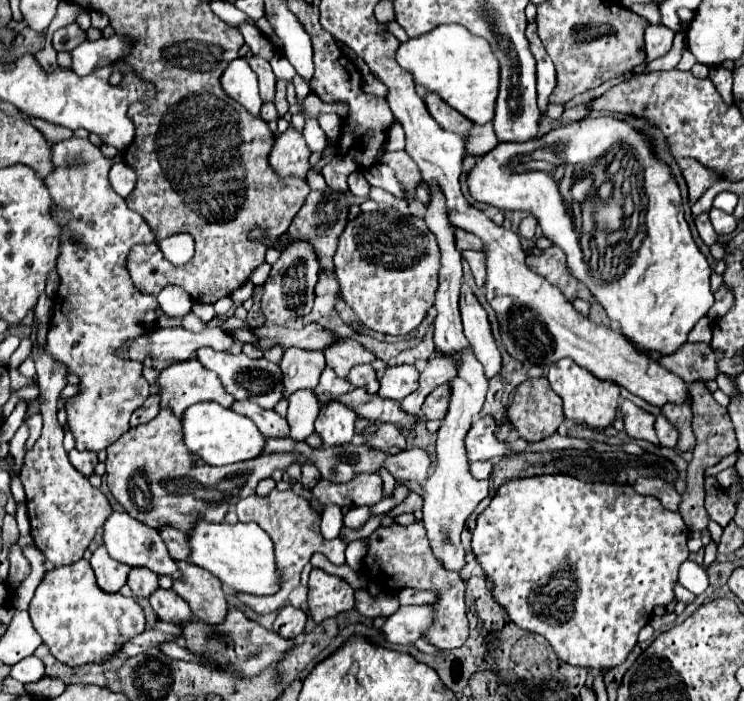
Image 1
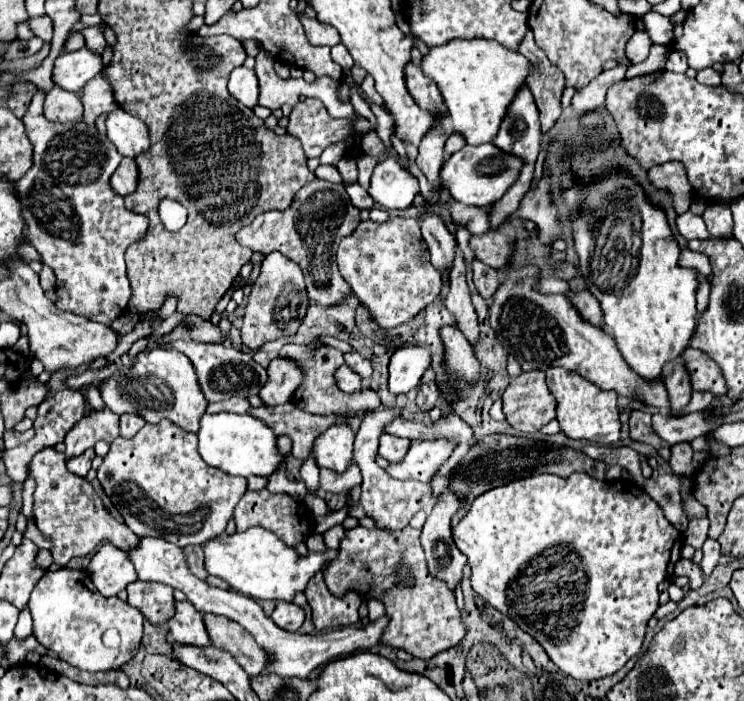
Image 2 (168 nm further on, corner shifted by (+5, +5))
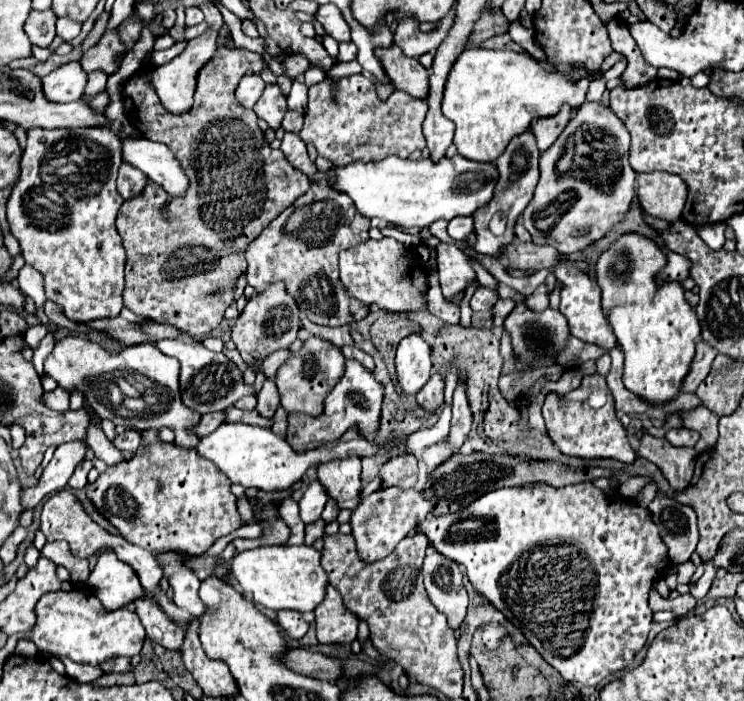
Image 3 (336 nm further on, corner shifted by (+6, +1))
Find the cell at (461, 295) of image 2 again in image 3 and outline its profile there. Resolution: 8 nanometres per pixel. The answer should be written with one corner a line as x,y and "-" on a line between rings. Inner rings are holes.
440,244
438,248
438,272
444,298
454,298
468,286
468,282
476,281
476,274
462,250
454,244

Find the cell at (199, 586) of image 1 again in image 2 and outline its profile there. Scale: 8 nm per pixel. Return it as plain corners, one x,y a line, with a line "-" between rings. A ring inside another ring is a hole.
203,614
203,620
213,646
229,650
235,660
249,672
249,676
261,674
267,668
271,656
267,656
267,652
263,652
259,644
255,644
255,638
245,628
241,628
233,620
225,620
223,616
213,614

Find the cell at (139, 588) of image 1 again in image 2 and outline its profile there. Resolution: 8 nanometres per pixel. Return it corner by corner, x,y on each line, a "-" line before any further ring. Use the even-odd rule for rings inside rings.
137,580
135,584
127,586
127,594
129,594
127,602
155,626
167,624
167,620
175,616
175,600
171,586

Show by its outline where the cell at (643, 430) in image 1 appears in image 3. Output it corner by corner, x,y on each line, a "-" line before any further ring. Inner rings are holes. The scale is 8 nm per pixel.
644,432
638,454
658,464
674,490
688,488
690,476
694,472
694,460
698,456
694,448
676,448
664,438
658,440
652,434

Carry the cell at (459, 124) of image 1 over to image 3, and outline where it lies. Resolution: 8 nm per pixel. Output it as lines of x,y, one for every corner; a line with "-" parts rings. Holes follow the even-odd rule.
400,46
378,50
376,56
380,58
396,90
420,100
428,98
428,72
416,58
408,58

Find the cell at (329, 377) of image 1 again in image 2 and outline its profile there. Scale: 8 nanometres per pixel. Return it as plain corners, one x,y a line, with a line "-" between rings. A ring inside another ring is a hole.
343,364
343,366
341,366
341,370
339,370
337,378
339,378
339,380
337,380
339,388
341,388
343,392
347,392
347,394
363,390
363,380
361,380
361,376
359,376
359,374
355,374
347,364

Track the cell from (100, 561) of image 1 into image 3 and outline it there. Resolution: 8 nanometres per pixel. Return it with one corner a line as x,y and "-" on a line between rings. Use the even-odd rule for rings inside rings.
112,550
100,554
98,564
88,578
88,586
108,610
122,608
142,594
142,584
136,572
126,562
118,560

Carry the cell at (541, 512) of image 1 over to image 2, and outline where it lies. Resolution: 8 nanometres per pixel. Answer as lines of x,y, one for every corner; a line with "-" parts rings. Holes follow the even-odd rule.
579,472
571,474
569,478
559,478
555,474
529,476
483,492
473,500
469,512
461,518
461,522
453,526
453,542
469,558
473,590
493,608
509,616
523,632
531,634
543,646
551,662
555,662
559,670
563,670
567,676
575,680
599,680
611,676
619,672
629,662
629,658
639,654
643,646
647,622
659,606
657,586
659,582
667,580
673,574
673,568
679,562
681,548
683,548
683,536
673,528
671,522
667,522
659,504
655,504
655,500
651,500
651,496
647,496
647,492
643,492
641,486
637,486
631,480
617,480
617,482
597,480
593,476
585,476

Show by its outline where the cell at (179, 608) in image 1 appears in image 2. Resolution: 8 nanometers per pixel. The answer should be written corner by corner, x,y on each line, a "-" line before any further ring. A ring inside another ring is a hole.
175,602
177,614
169,620
169,638
177,644
193,644
193,646
211,646
203,614
191,608
191,602

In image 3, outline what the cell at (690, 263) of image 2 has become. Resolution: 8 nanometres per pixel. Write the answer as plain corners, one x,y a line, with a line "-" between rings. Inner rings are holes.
666,250
666,256
668,256
668,266
658,274
658,282
662,280
676,280
676,282
684,282
686,278
690,278
690,260
678,252
670,252

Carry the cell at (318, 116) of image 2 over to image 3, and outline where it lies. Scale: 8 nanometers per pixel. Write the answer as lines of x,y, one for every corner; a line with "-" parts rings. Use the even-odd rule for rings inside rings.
354,74
338,84
336,96
330,94
328,80
322,80
308,90
308,108
298,136
304,144
314,144
318,154
334,166
346,166
356,160
374,162
386,156
408,158
412,152
426,146
422,136
424,116
426,100
394,90
386,102
380,102
376,96
376,86
362,74

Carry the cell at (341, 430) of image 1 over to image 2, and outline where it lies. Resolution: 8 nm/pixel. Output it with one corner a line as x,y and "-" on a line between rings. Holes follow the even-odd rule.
335,424
323,436
315,440
313,458
319,468
333,472
345,472
353,460
353,438
355,432
349,424

